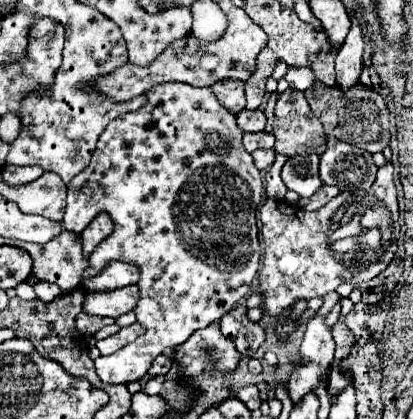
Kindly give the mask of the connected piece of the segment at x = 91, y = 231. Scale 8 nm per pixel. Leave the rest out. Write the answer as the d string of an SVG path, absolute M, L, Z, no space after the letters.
M100 213L82 233L82 241L84 241L84 255L86 259L92 255L94 247L98 247L98 243L102 243L102 239L106 239L112 233L112 219L108 213Z

